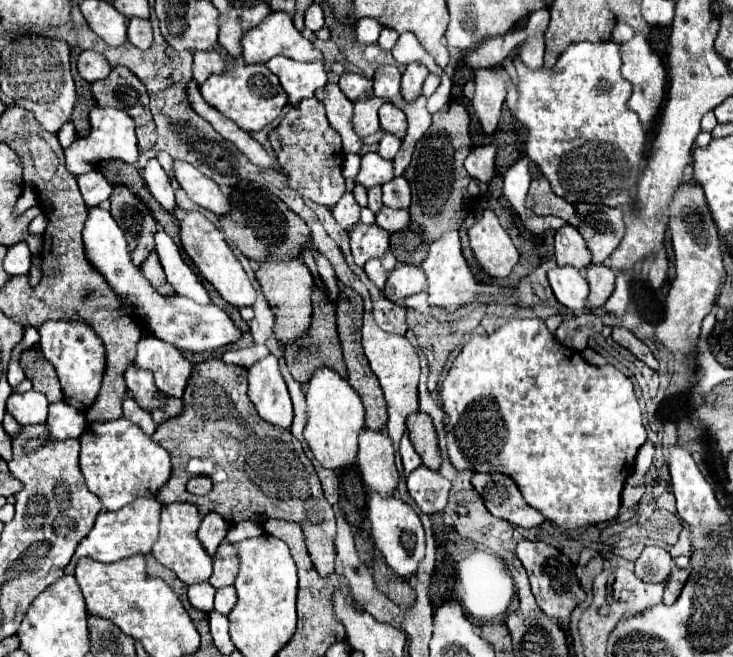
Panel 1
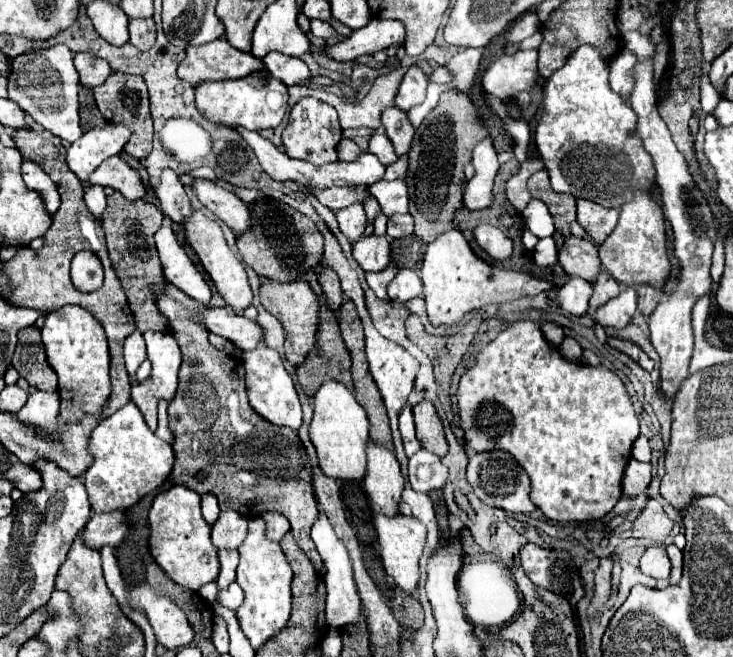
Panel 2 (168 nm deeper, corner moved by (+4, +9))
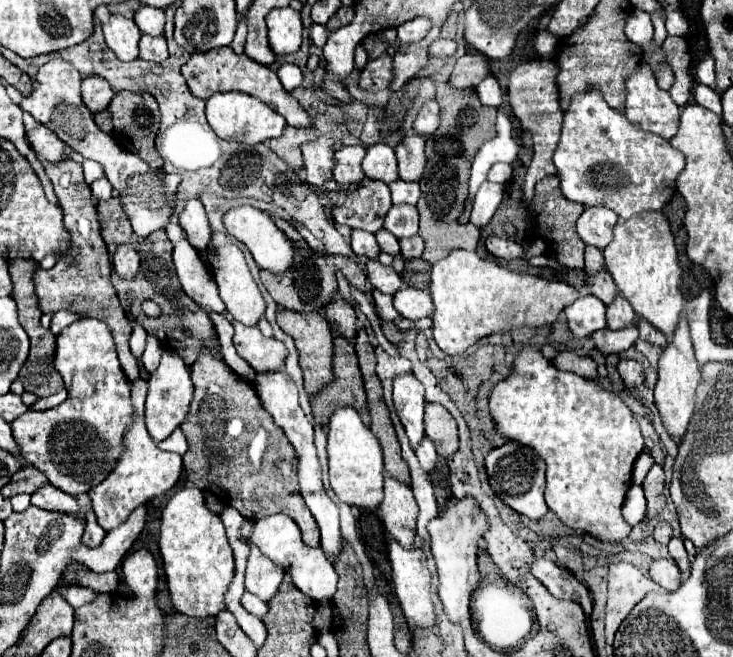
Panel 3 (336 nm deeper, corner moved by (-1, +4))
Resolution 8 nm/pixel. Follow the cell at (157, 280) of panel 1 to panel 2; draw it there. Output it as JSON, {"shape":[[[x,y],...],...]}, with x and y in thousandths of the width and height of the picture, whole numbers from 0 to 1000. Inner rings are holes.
{"shape":[[[229,428],[210,434],[210,446],[216,473],[232,489],[248,531],[243,595],[229,616],[229,647],[237,662],[235,683],[240,689],[235,735],[251,738],[270,753],[292,750],[303,778],[317,775],[336,790],[357,787],[366,778],[385,781],[398,799],[407,833],[431,866],[439,866],[439,851],[423,820],[423,805],[437,778],[428,753],[426,708],[409,665],[393,650],[379,650],[357,638],[341,619],[330,553],[297,534],[284,519],[281,498],[259,489],[262,473],[270,467],[262,452]],[[270,717],[281,717],[278,732],[265,729]]]}

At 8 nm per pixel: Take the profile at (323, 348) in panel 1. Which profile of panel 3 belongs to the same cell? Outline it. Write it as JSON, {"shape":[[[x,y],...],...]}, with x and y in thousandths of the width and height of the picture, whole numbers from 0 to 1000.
{"shape":[[[457,514],[457,542],[454,542],[454,581],[438,594],[435,600],[430,600],[424,606],[424,618],[427,618],[427,636],[435,648],[446,648],[449,636],[454,630],[454,624],[465,621],[465,618],[479,618],[490,627],[492,639],[503,648],[503,624],[501,624],[501,612],[498,612],[498,594],[495,594],[495,575],[490,566],[490,554],[487,554],[487,539],[479,527],[479,521],[473,521],[471,514]]]}

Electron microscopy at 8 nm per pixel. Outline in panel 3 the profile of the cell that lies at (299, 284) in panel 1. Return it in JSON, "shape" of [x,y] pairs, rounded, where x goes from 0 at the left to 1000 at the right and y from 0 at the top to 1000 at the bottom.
{"shape":[[[383,472],[378,478],[381,499],[394,508],[402,518],[402,527],[408,533],[408,554],[416,569],[416,594],[422,603],[438,597],[452,578],[454,578],[454,511],[446,487],[438,478],[411,478],[411,475],[394,475]]]}

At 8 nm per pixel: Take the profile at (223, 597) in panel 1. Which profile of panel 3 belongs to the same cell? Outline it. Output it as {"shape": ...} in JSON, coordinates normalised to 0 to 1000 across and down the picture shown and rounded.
{"shape":[[[340,901],[332,904],[332,913],[329,916],[332,916],[332,922],[334,922],[337,932],[342,932],[342,935],[348,935],[353,941],[359,941],[364,935],[364,919],[359,913],[353,913],[351,907],[340,904]]]}

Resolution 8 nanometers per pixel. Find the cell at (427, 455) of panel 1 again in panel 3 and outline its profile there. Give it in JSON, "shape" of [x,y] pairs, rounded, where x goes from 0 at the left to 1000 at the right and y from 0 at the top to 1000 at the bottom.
{"shape":[[[602,615],[580,618],[580,661],[593,673],[599,694],[618,694],[626,682],[623,642]]]}

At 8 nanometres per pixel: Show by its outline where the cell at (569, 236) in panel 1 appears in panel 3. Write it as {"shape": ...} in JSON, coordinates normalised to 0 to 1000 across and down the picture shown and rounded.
{"shape":[[[820,411],[820,414],[814,414],[812,417],[812,423],[809,423],[809,432],[804,435],[804,441],[806,441],[806,447],[809,451],[814,451],[823,463],[834,463],[836,460],[836,454],[842,451],[842,435],[839,435],[839,429],[836,429],[836,423],[834,423],[834,417],[828,414],[828,411]]]}

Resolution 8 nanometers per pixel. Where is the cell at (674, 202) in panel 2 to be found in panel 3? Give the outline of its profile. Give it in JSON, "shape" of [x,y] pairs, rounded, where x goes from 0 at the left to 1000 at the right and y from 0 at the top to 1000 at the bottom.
{"shape":[[[929,487],[918,514],[913,518],[910,530],[902,536],[899,545],[899,578],[894,584],[894,618],[899,624],[899,633],[905,639],[907,654],[918,667],[918,673],[929,676],[940,648],[940,639],[948,624],[948,594],[956,581],[956,560],[951,557],[945,524],[940,514],[940,496],[937,487]]]}

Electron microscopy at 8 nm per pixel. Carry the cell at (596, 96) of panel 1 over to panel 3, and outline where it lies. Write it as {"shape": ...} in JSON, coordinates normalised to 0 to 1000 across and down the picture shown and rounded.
{"shape":[[[801,137],[784,143],[776,170],[771,170],[765,216],[757,228],[754,247],[765,268],[765,292],[774,304],[798,314],[828,314],[844,326],[844,332],[858,335],[877,323],[902,320],[921,295],[921,274],[935,253],[935,237],[913,222],[913,213],[896,204],[877,201],[872,192],[861,189],[847,170],[828,161],[817,137]]]}

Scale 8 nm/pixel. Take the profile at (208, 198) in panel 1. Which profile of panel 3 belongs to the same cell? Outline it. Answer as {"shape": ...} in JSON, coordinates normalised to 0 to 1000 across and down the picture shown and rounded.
{"shape":[[[326,314],[318,317],[307,326],[307,347],[310,353],[329,365],[340,384],[345,387],[351,405],[356,411],[367,411],[370,417],[389,417],[389,411],[394,411],[400,405],[400,393],[402,393],[402,374],[400,368],[375,344],[375,338],[367,332],[367,326],[345,317],[345,314]]]}

